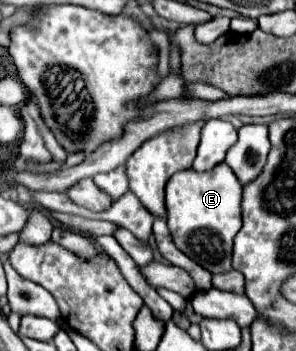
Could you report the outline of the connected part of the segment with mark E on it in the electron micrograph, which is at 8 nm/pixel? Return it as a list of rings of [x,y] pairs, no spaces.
[[[225,162],[217,164],[211,172],[195,172],[193,168],[175,172],[165,188],[165,210],[173,242],[183,254],[207,268],[211,274],[231,270],[233,238],[241,228],[241,184],[239,180],[235,180],[235,174],[231,172],[231,168],[227,168]]]

